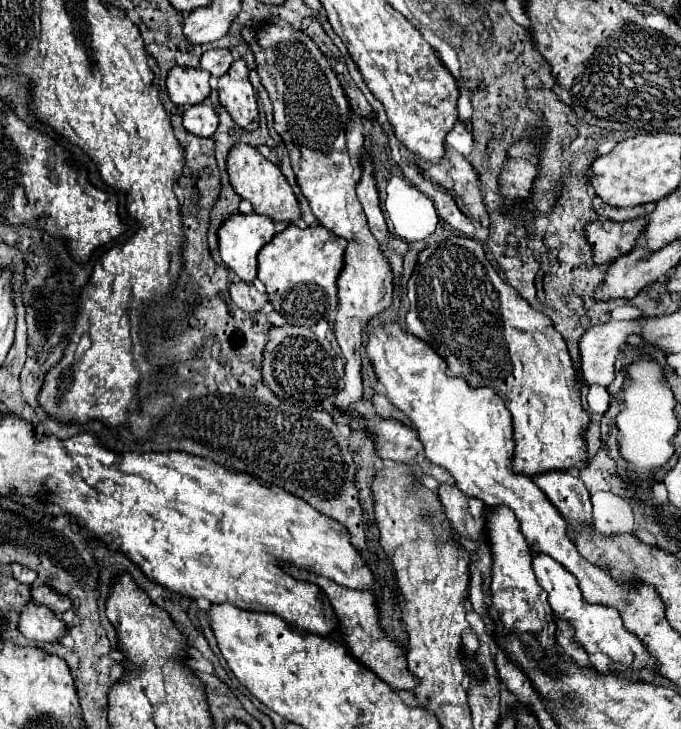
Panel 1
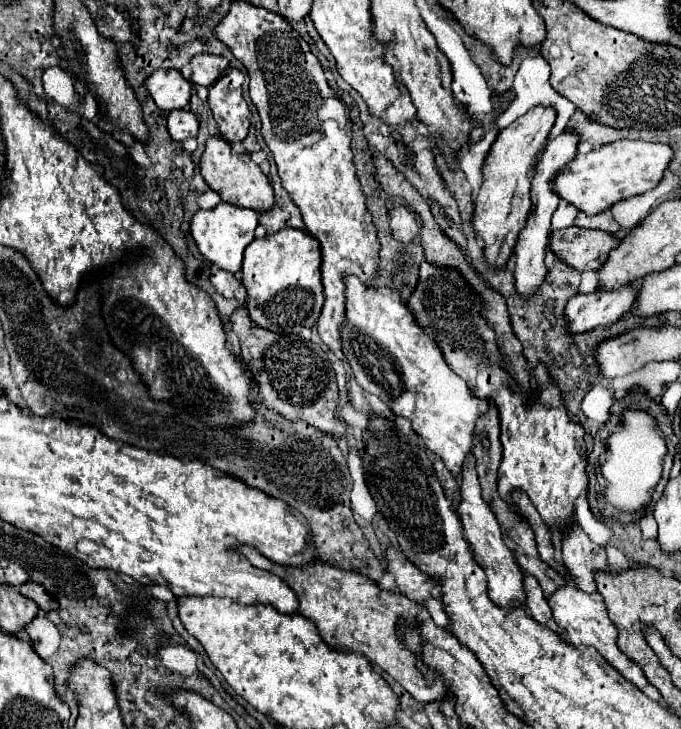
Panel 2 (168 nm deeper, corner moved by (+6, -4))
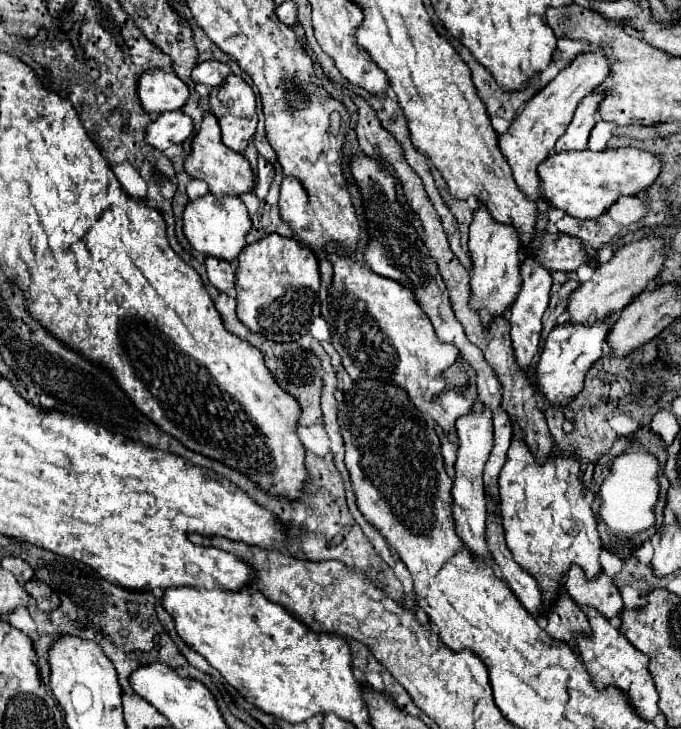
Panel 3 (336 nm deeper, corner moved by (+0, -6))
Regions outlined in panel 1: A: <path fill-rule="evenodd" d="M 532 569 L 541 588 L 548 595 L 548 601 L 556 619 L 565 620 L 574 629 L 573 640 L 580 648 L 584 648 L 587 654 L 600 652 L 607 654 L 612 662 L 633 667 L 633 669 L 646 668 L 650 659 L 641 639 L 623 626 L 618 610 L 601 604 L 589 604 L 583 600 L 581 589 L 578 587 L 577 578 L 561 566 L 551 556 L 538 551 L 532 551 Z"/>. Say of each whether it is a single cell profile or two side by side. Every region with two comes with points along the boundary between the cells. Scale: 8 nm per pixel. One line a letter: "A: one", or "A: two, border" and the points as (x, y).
A: one

